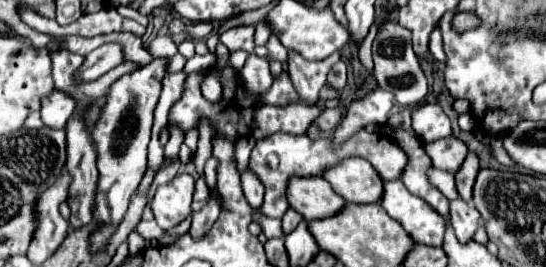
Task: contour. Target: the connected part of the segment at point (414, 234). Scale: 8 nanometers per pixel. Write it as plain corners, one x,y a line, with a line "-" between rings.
400,180
384,182
380,206
390,218
402,224
414,242
428,246
442,246
444,218
440,218
426,202
408,194

